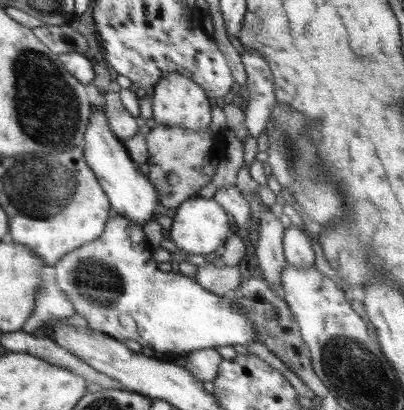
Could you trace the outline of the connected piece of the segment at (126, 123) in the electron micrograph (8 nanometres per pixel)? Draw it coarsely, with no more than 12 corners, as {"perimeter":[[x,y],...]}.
{"perimeter":[[109,90],[102,105],[113,134],[122,141],[140,127],[123,106],[120,94]]}

